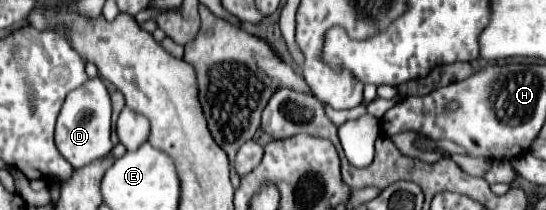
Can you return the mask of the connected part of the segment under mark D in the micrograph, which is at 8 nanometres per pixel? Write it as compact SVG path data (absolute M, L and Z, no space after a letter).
M100 76L88 80L82 88L76 88L68 94L56 120L56 148L72 164L72 168L84 168L86 164L100 160L114 148L110 140L110 114L110 94Z

